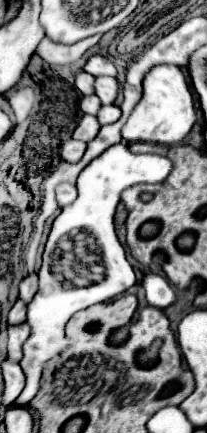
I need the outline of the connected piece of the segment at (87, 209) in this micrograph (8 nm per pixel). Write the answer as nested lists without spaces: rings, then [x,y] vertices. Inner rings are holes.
[[[116,144],[108,148],[108,152],[102,152],[96,160],[92,160],[78,176],[78,198],[62,208],[62,212],[54,218],[44,256],[42,256],[42,268],[38,270],[38,292],[34,294],[32,302],[28,304],[28,314],[26,320],[32,328],[32,336],[24,344],[24,356],[20,360],[20,366],[24,368],[26,374],[26,388],[18,396],[16,404],[28,404],[32,396],[40,388],[40,376],[44,362],[52,360],[56,354],[62,352],[64,344],[64,326],[76,314],[78,310],[84,310],[92,304],[106,302],[122,292],[126,292],[130,286],[136,284],[136,274],[130,262],[126,260],[126,252],[122,244],[118,242],[116,230],[114,230],[114,212],[120,202],[120,194],[124,188],[134,186],[138,182],[148,182],[148,184],[160,184],[166,180],[170,174],[172,162],[166,160],[164,156],[158,154],[132,154],[128,146]],[[74,234],[86,234],[86,238],[92,238],[98,246],[100,256],[92,256],[92,262],[86,262],[82,266],[82,256],[74,252],[74,256],[66,262],[66,266],[72,264],[72,272],[64,274],[64,268],[58,268],[56,264],[56,250],[60,240],[66,236]],[[80,270],[80,274],[76,274]]]

